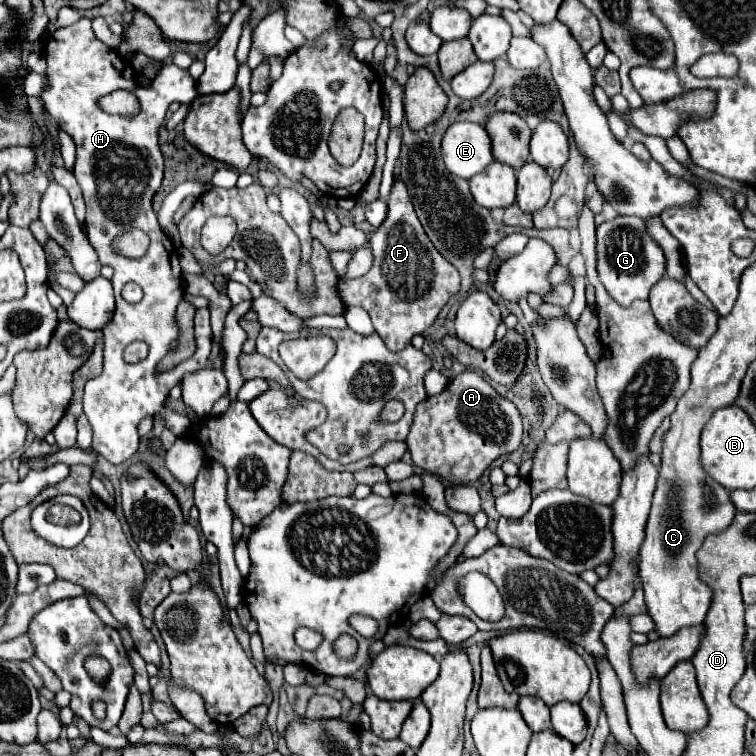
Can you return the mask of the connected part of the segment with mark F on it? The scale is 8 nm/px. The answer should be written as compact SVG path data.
M401 180L393 182L387 204L389 214L385 222L369 238L369 248L373 252L371 270L361 278L341 280L339 288L343 302L347 306L361 306L367 310L385 346L399 352L411 344L413 336L423 334L437 320L449 298L459 292L459 272L427 238Z

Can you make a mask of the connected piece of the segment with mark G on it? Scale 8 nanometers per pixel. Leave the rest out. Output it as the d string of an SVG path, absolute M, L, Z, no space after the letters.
M617 216L597 226L597 272L609 296L627 308L633 300L647 300L651 286L663 278L665 254L649 238L641 218Z

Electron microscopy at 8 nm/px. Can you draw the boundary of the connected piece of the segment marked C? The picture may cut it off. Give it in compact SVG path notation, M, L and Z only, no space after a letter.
M659 478L657 480L651 514L645 528L645 542L641 546L641 556L639 556L639 576L645 590L647 614L653 618L655 632L661 638L673 636L679 628L703 624L707 610L711 606L713 592L705 582L699 580L695 552L701 548L707 534L725 530L731 524L733 516L735 516L735 510L729 498L729 490L713 482L711 478L709 478L709 484L707 484L707 478Z

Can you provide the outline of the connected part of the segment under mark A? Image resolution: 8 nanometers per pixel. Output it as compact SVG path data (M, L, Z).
M465 370L463 374L455 376L447 388L431 398L425 398L417 410L415 410L415 418L411 424L411 432L407 436L407 446L409 452L413 456L413 462L417 468L441 476L445 480L449 480L451 484L471 484L475 480L481 478L481 474L501 456L509 456L511 452L515 452L521 444L521 414L517 410L517 406L499 396L495 392L495 388L477 372L473 370Z

